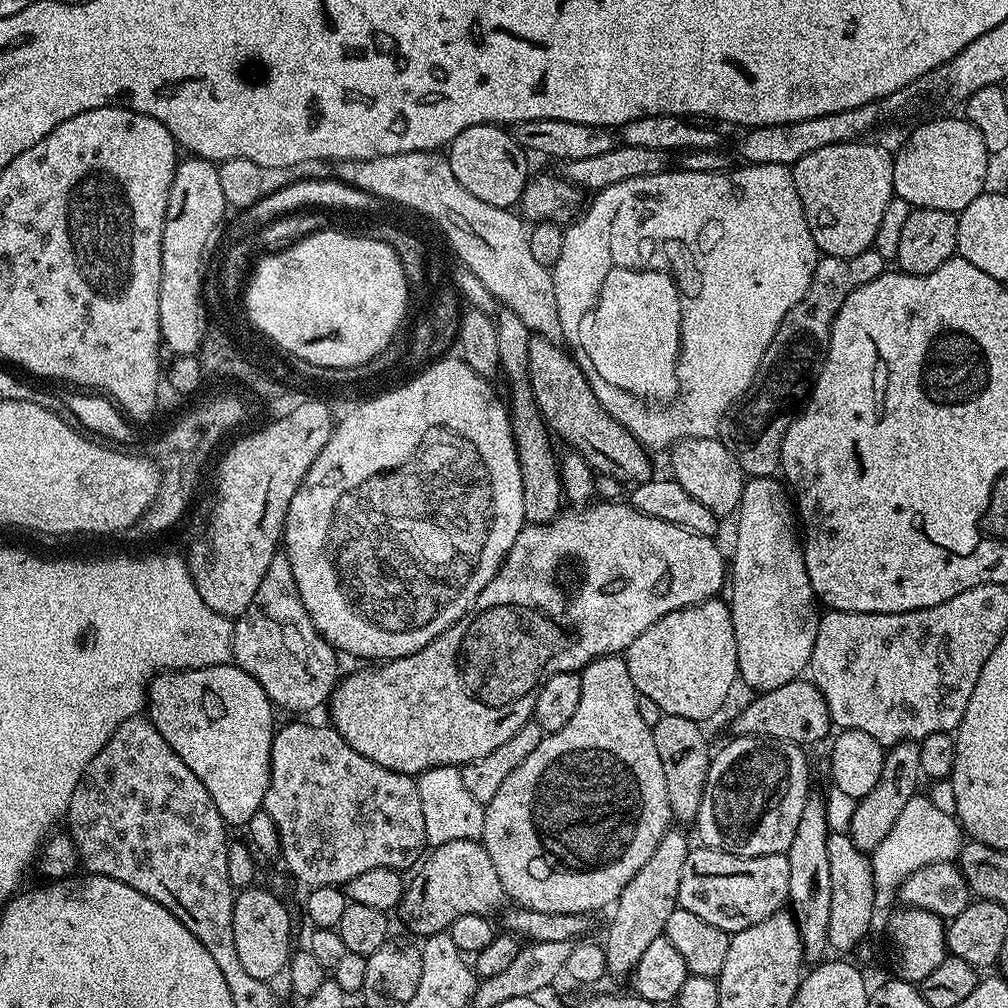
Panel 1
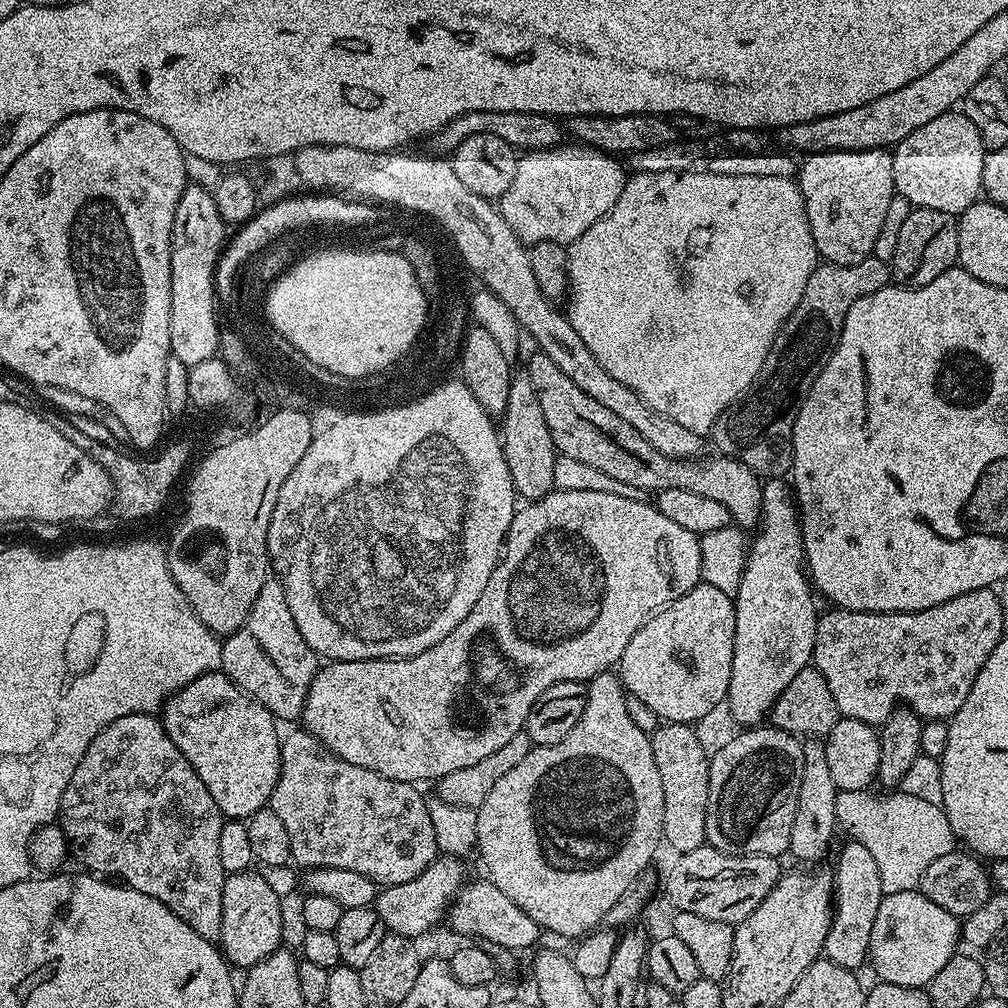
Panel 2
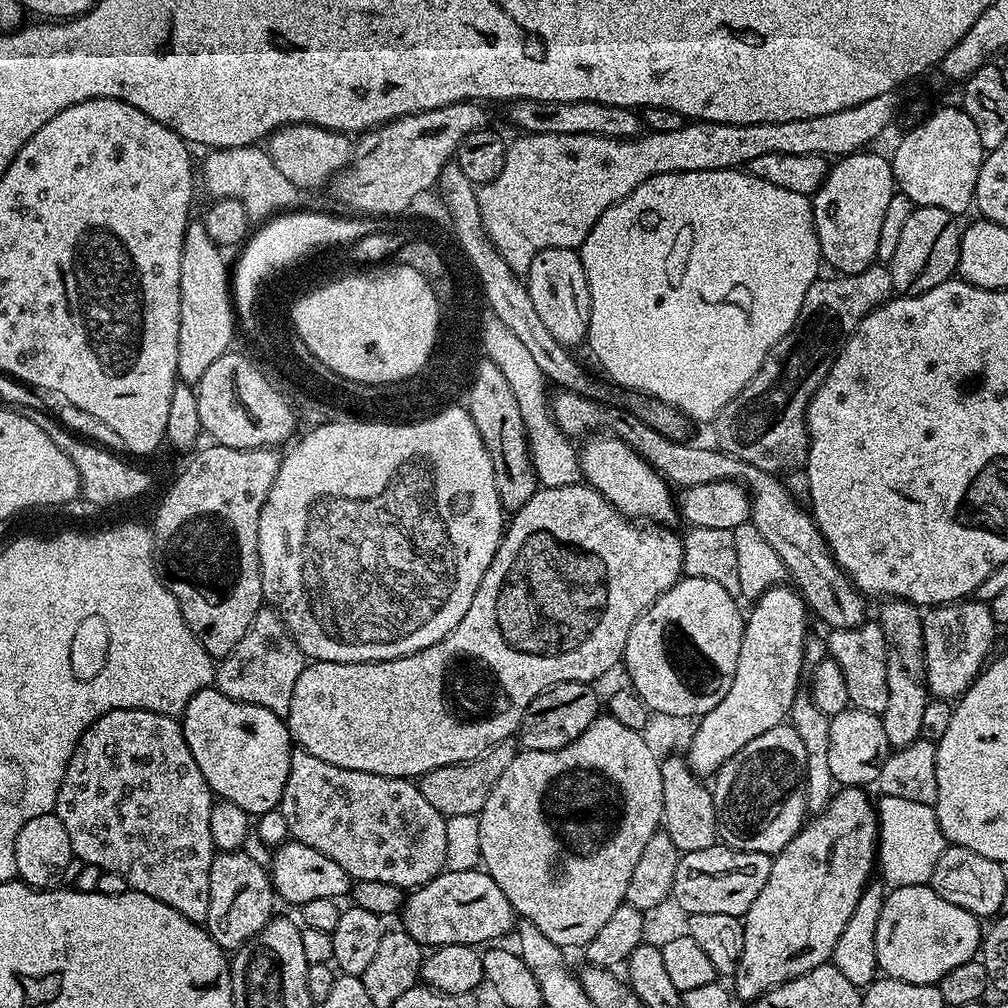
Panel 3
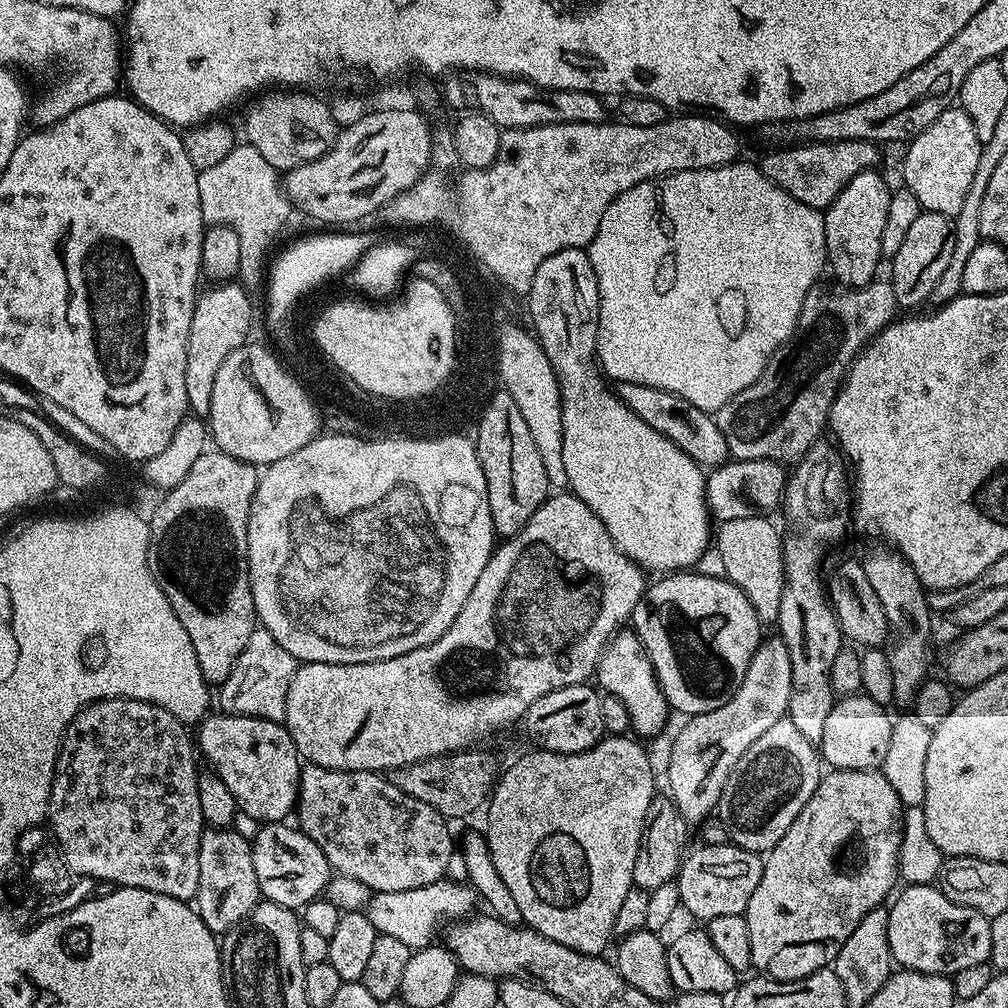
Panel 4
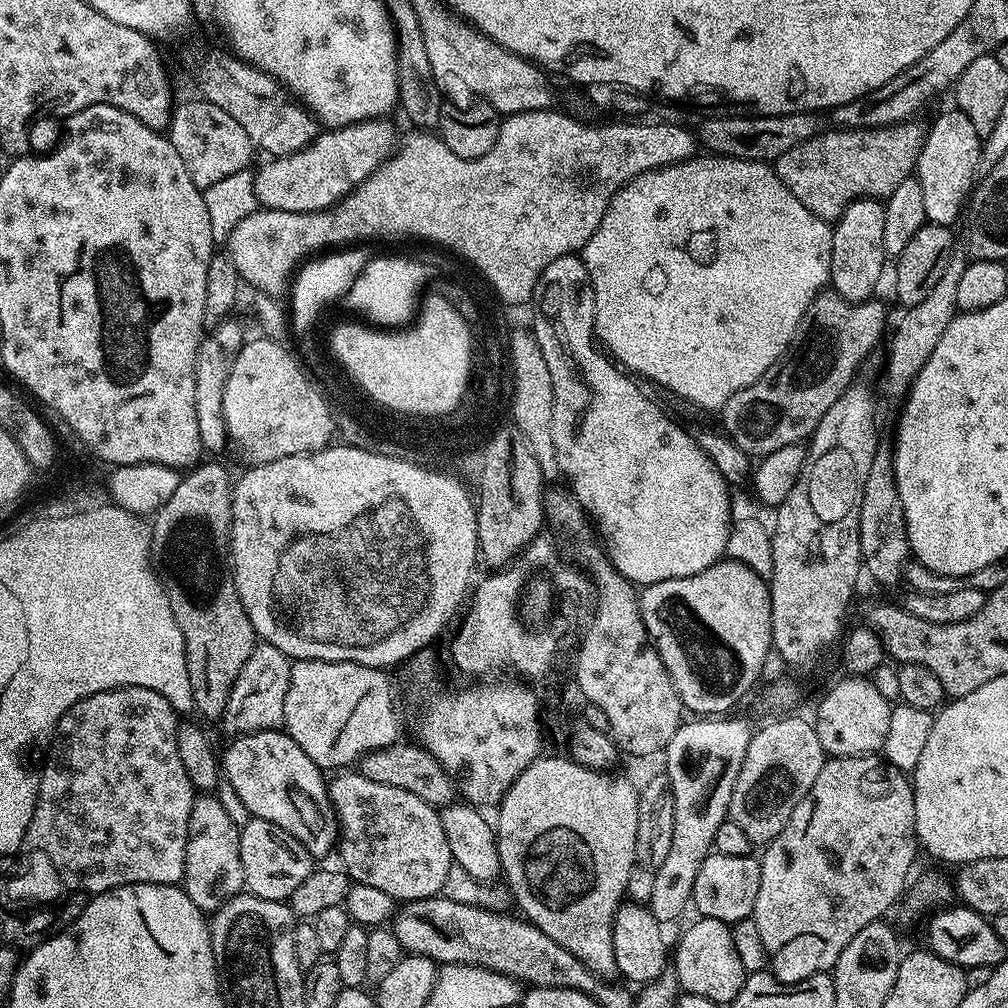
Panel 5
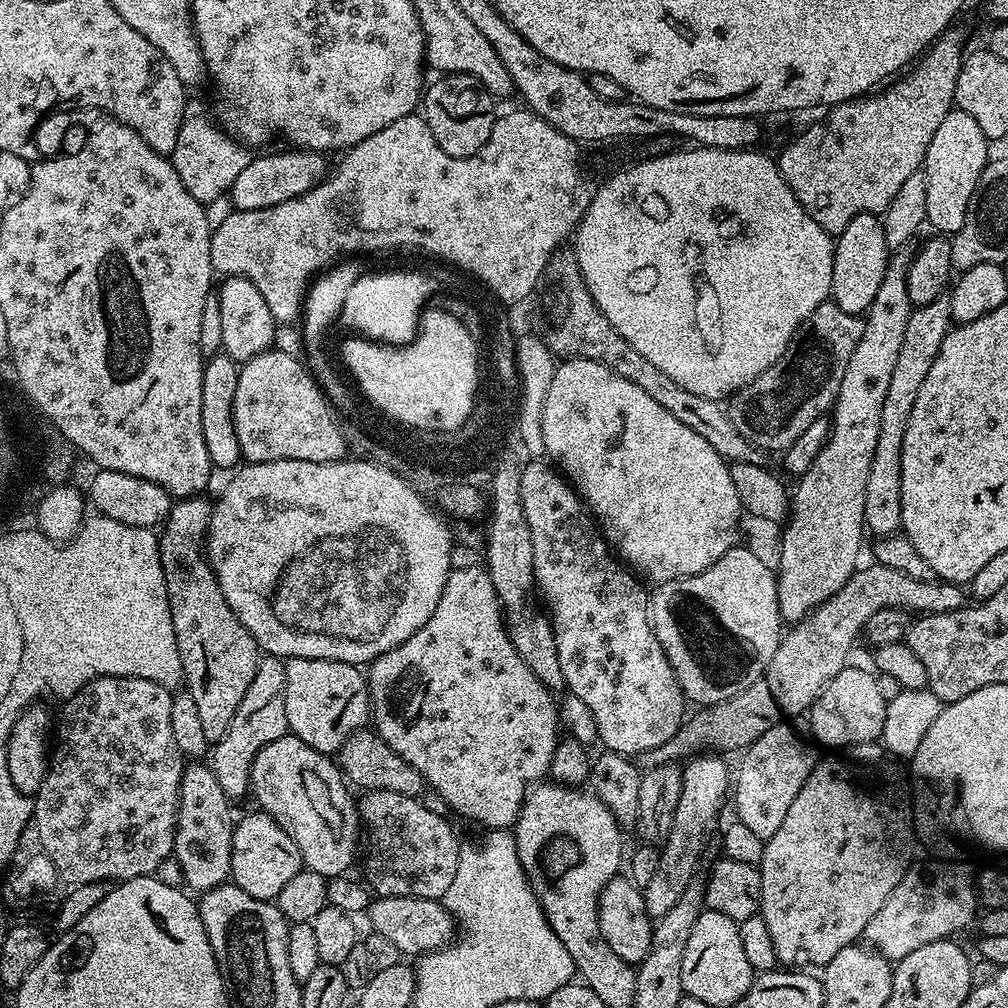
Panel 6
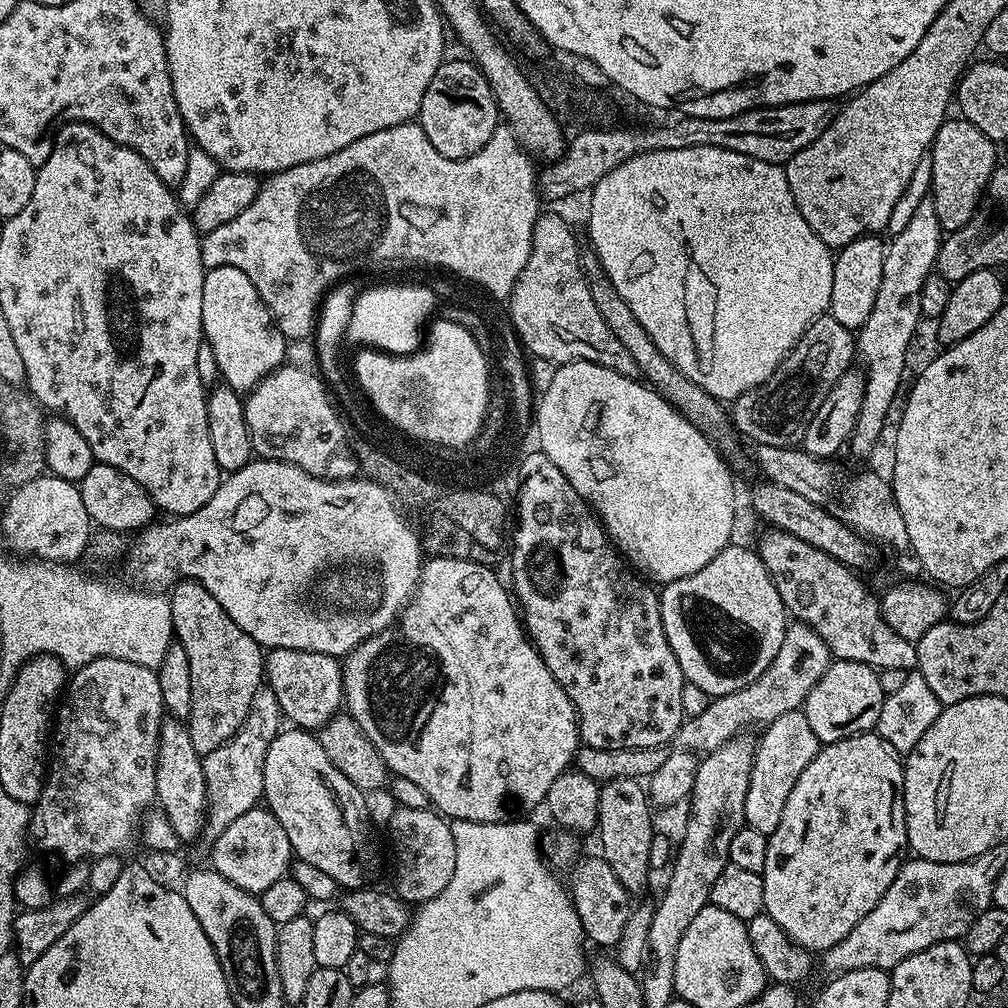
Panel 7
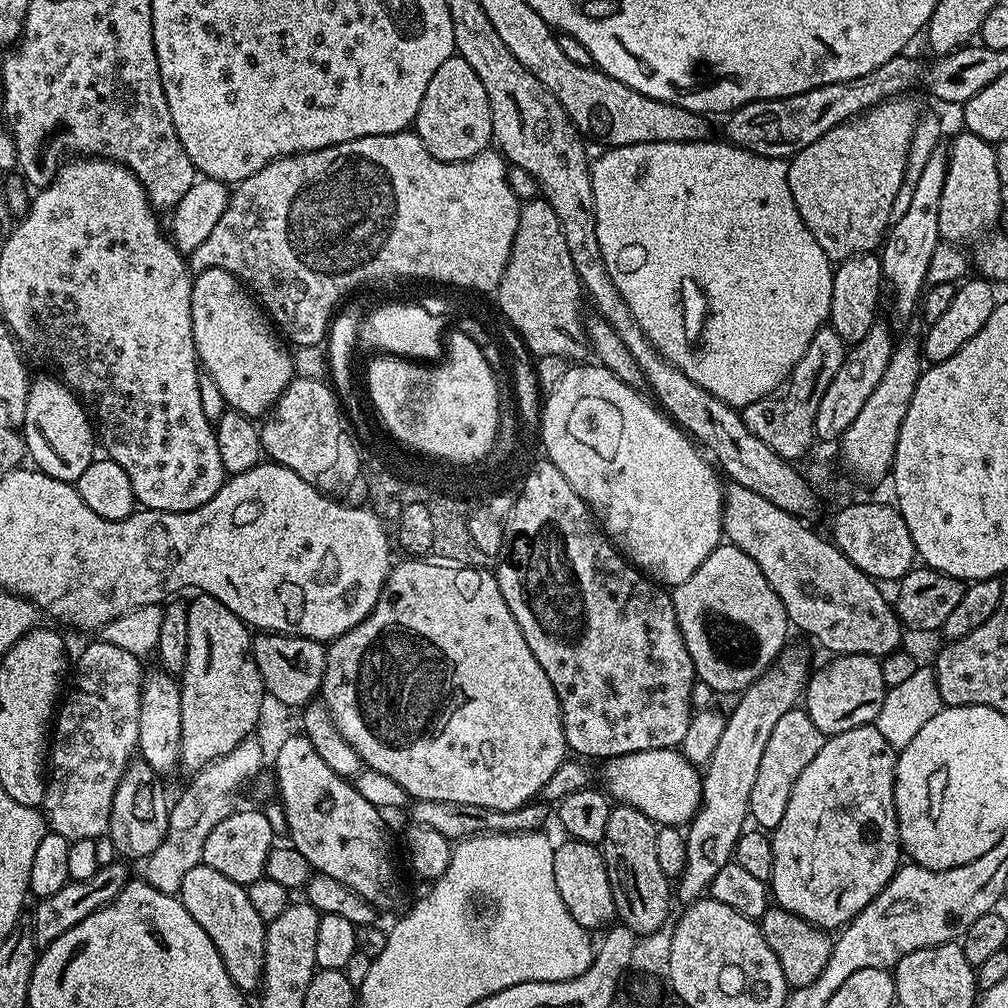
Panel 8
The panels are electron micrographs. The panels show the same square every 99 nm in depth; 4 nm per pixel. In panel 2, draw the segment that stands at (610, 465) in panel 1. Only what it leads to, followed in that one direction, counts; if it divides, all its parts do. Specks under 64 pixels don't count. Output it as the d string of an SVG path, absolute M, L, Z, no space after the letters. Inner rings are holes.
M536 350L533 353L526 371L538 394L538 402L542 402L542 414L546 417L546 426L550 426L550 438L559 455L594 466L594 470L602 470L609 480L617 485L625 484L620 486L628 490L641 488L644 492L655 494L673 488L690 490L690 494L702 494L702 498L714 498L714 502L722 502L722 506L726 506L741 529L755 529L759 525L764 510L764 485L750 466L723 454L690 460L675 460L662 454L662 450L650 446L650 442L646 442L646 438L642 438L630 422L622 422L618 414L606 410L606 406L594 402L590 394L578 390L578 386L574 386L574 382L570 382L570 378L566 378L554 362L550 362L545 352Z

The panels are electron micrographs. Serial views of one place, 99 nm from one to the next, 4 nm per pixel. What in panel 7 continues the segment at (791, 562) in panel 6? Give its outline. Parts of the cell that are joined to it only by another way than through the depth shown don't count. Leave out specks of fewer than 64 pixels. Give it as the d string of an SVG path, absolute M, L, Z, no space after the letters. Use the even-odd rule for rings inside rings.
M931 199L924 200L918 210L914 210L910 223L902 231L895 233L887 241L882 262L882 283L878 285L878 295L874 297L874 310L870 318L859 328L856 336L856 350L864 373L864 397L858 422L852 431L850 452L864 456L880 440L888 411L900 392L900 379L908 364L908 347L916 336L916 327L922 323L920 299L922 282L933 275L942 239L942 229L938 222L938 210L934 210Z

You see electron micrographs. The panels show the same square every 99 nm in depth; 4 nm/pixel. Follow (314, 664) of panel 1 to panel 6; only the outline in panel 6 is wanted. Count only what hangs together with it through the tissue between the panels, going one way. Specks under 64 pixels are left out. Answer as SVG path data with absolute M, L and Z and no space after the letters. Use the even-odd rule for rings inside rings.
M265 655L254 674L254 682L250 682L246 695L238 706L238 714L234 714L234 722L230 722L230 730L210 748L210 767L214 778L218 778L222 790L229 798L248 796L252 782L252 763L262 750L262 746L270 746L278 738L289 735L286 718L286 670L284 660L279 656Z

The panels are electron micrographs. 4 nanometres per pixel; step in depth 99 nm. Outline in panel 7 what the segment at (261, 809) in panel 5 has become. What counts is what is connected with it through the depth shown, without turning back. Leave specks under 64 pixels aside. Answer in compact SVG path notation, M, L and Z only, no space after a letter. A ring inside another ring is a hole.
M295 726L282 730L270 742L270 750L266 750L266 766L264 767L263 803L268 811L282 822L282 830L286 830L286 838L290 838L290 846L295 859L310 862L310 866L318 866L318 870L330 874L341 889L365 887L364 875L368 872L368 808L364 805L365 793L346 778L326 758L326 750L322 750L319 739L311 731Z

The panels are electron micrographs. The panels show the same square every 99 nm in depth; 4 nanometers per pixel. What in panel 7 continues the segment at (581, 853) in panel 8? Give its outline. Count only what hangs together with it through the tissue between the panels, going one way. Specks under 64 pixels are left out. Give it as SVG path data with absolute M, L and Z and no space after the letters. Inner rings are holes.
M585 855L577 859L571 865L572 888L570 895L572 905L582 922L582 930L589 941L601 944L604 948L615 949L624 936L624 928L628 925L628 917L632 915L634 907L630 894L622 886L620 879L610 870L610 866L605 862L603 855ZM585 859L585 860L584 860Z

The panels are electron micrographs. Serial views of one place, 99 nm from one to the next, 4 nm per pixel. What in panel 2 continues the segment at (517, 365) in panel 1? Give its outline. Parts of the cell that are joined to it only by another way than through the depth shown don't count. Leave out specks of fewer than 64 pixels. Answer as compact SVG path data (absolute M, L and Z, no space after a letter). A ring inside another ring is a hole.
M527 371L515 373L510 382L510 398L506 398L506 410L502 414L502 443L506 466L510 466L510 478L516 487L516 495L521 501L540 500L556 488L554 482L554 462L558 455L550 438L550 426L542 414L542 402L534 390Z

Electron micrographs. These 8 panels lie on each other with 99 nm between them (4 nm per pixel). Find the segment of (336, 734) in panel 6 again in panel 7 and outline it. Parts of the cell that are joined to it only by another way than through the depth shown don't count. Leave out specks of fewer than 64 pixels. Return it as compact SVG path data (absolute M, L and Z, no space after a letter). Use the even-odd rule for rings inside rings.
M271 649L264 657L266 687L274 690L285 721L297 728L318 730L341 711L344 704L344 676L342 664L335 656L306 650Z

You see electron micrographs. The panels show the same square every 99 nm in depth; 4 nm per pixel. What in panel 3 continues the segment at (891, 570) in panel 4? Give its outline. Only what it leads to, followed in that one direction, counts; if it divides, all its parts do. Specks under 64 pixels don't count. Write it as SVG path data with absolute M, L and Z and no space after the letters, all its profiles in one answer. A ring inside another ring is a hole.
M888 598L880 608L878 623L888 643L886 658L886 710L879 713L882 726L886 730L886 742L889 749L905 748L922 736L922 714L930 699L928 684L924 681L924 620L920 617L921 609L908 600Z

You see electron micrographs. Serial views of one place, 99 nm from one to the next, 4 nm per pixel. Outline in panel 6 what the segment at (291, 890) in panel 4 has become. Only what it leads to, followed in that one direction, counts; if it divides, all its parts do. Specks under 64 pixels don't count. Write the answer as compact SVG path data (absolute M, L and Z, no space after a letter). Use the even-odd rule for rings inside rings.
M253 810L249 816L235 821L232 830L232 853L230 854L232 874L231 883L237 884L246 894L259 900L275 901L278 890L294 878L304 867L302 854L298 854L298 846L294 846L294 838L259 810Z

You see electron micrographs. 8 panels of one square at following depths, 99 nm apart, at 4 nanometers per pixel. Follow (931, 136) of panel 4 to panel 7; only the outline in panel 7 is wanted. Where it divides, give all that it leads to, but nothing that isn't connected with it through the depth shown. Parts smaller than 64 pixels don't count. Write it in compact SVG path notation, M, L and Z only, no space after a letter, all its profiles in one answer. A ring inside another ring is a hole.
M949 118L938 130L930 149L930 199L934 210L938 210L938 222L945 233L958 230L966 226L966 222L970 222L990 174L998 167L996 148L997 145L990 138L986 138L986 134L978 130L978 126L963 118Z

